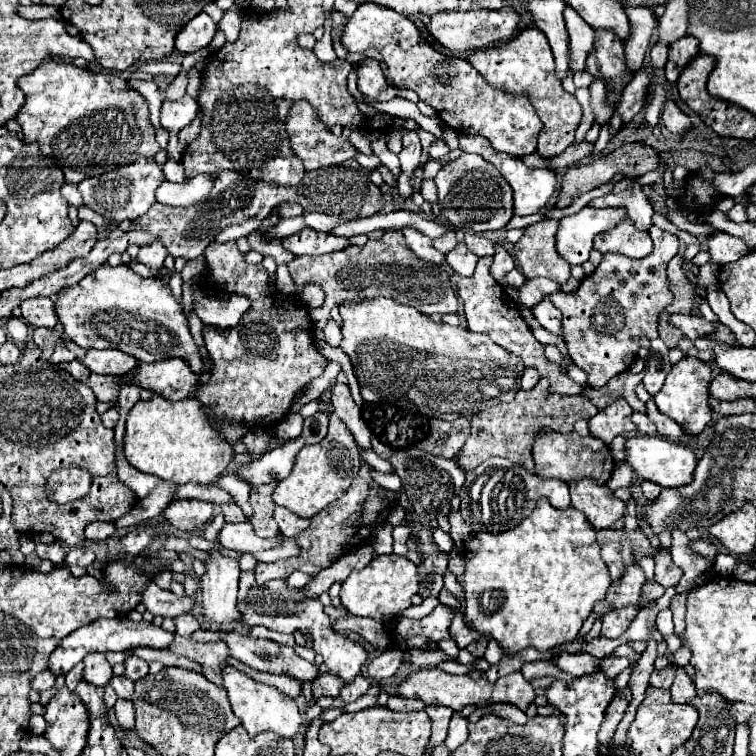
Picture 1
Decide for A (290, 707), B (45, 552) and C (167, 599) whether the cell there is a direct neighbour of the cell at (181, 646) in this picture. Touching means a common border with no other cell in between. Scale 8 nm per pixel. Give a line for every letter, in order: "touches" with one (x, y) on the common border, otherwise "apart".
A: touches (221, 674)
B: apart
C: apart

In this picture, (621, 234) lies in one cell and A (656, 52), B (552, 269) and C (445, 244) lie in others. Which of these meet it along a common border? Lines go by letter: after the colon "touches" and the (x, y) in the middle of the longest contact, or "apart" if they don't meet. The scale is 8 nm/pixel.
A: apart
B: apart
C: apart

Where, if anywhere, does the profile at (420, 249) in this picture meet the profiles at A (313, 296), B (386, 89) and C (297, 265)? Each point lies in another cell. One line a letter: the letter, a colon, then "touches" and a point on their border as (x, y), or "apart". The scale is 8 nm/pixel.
A: apart
B: apart
C: touches (419, 257)

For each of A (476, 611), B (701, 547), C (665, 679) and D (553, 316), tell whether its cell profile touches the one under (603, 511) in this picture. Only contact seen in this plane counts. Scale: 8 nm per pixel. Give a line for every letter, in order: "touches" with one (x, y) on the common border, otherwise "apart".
A: touches (585, 516)
B: apart
C: apart
D: apart

